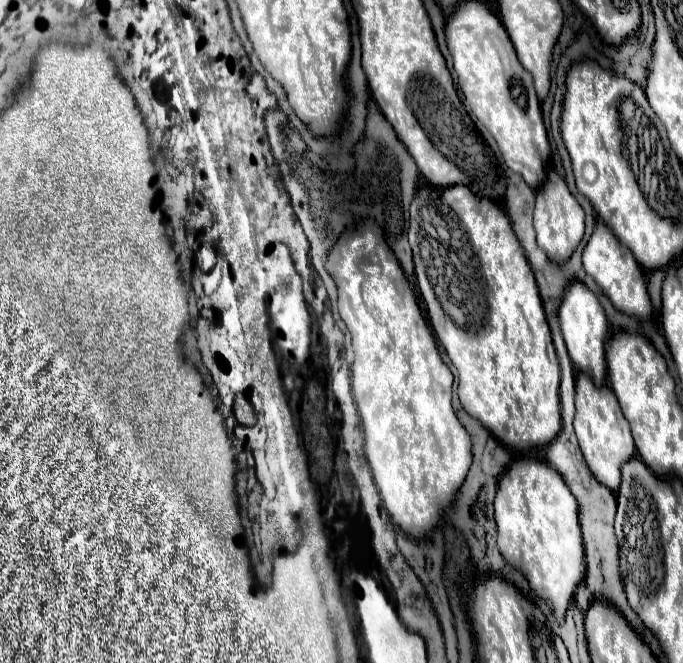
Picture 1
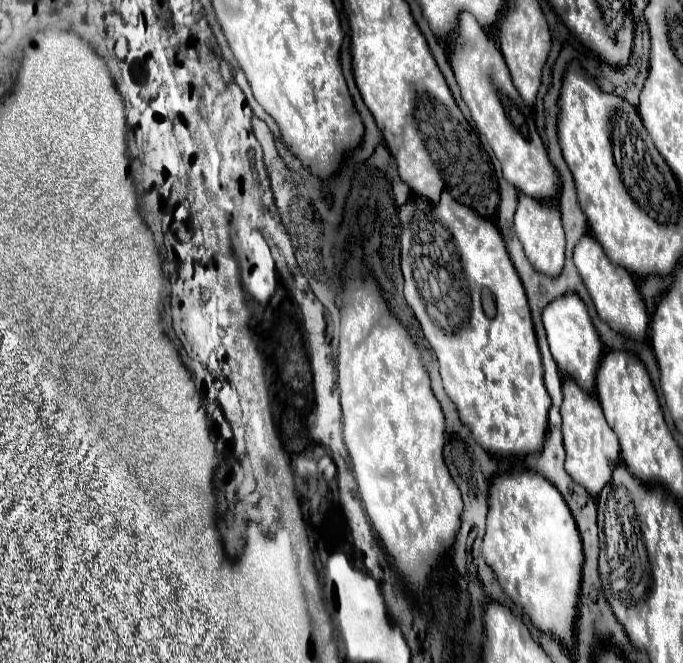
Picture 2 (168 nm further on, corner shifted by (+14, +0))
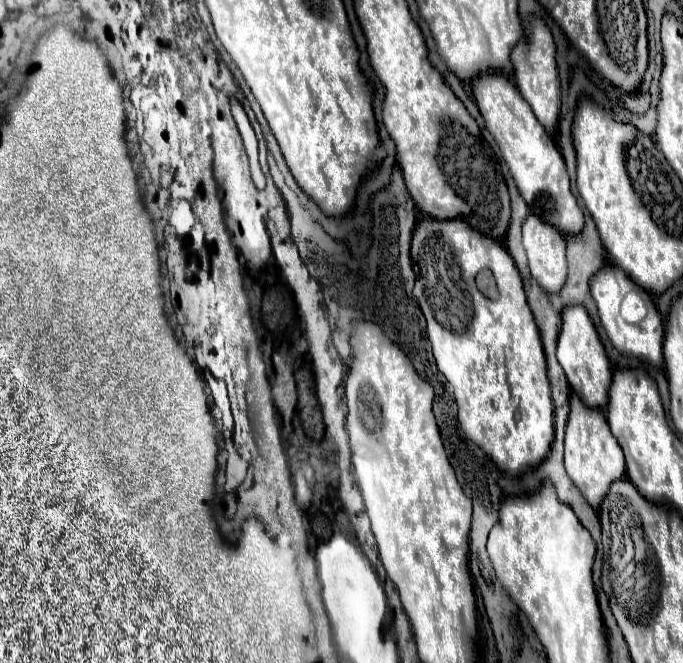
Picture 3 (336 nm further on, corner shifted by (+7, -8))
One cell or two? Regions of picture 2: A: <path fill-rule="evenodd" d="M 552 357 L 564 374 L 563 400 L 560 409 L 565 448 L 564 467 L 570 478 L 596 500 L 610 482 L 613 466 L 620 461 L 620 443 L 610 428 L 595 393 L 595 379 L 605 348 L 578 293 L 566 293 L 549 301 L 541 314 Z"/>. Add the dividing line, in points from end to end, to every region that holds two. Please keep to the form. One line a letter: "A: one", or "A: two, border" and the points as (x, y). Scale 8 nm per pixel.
A: two, border (564, 375), (567, 374), (579, 386), (593, 394)

